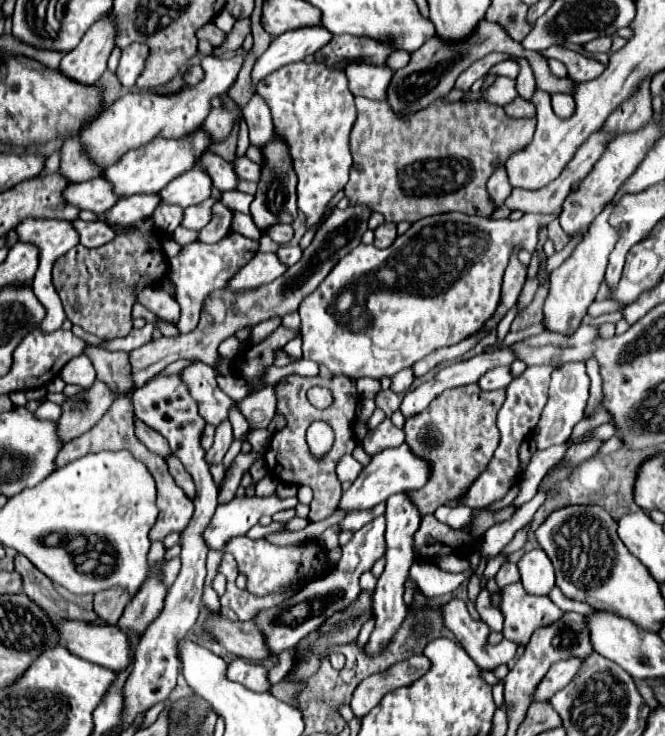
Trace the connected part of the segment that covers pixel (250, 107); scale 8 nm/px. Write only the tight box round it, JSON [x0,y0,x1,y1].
[243,95,273,147]

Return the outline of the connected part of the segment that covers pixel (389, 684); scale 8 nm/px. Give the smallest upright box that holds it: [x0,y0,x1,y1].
[351,655,431,719]

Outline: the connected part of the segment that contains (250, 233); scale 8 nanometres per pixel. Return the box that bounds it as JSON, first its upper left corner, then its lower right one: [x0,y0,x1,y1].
[231,213,261,241]

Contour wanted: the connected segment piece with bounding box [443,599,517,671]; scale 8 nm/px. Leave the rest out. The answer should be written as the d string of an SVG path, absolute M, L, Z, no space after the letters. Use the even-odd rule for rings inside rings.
M453 599L443 607L445 625L455 633L457 641L469 653L469 657L483 671L495 671L499 665L509 663L515 657L517 645L503 639L499 645L489 645L489 629L483 621L473 621L461 599Z

